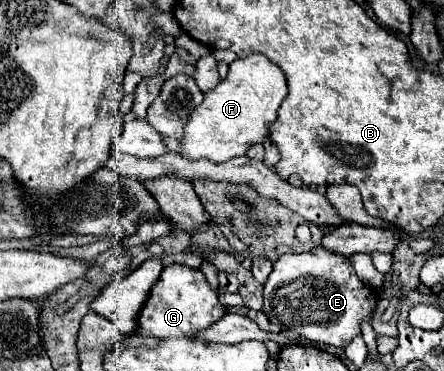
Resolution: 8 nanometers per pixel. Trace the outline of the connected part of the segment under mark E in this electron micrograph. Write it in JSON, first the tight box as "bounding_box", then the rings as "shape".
{"bounding_box":[264,247,378,349],"shape":[[[316,247],[308,253],[286,253],[274,263],[274,271],[270,273],[264,285],[264,313],[270,319],[272,331],[290,331],[308,341],[332,345],[344,349],[354,337],[362,335],[362,321],[374,313],[378,295],[376,289],[362,283],[356,277],[356,271],[348,257],[326,251],[324,247]]]}

